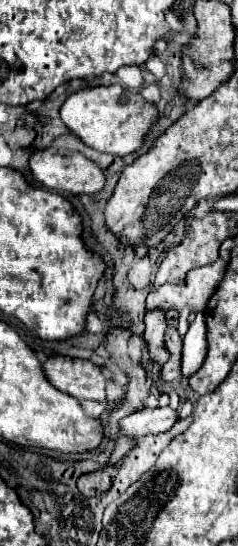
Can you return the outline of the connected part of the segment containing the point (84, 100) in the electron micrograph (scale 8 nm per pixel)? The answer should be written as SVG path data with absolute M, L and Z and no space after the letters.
M97 85L71 93L61 105L61 121L85 145L101 153L125 157L141 147L143 137L151 131L153 123L157 121L157 109L155 105L147 103L137 91L125 89L121 85Z

